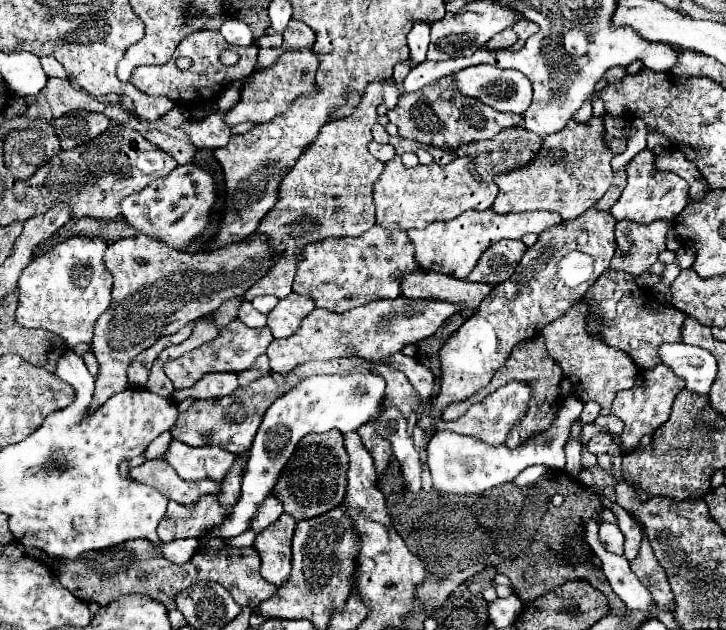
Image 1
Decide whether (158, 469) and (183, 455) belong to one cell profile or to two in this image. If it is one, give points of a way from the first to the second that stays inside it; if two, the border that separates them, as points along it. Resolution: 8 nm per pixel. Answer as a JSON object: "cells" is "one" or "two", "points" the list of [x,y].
{"cells":"two","points":[[164,458],[172,467],[174,467],[176,473],[184,481],[212,479],[212,481],[216,481],[216,483],[221,484]]}

